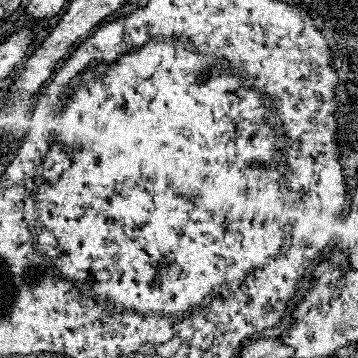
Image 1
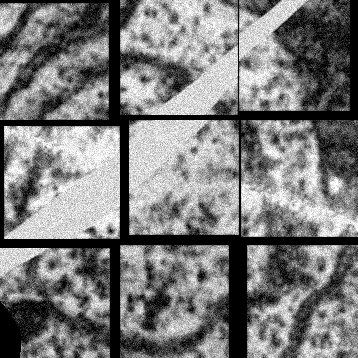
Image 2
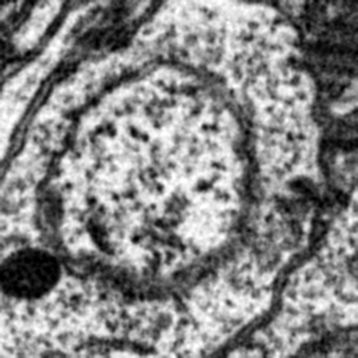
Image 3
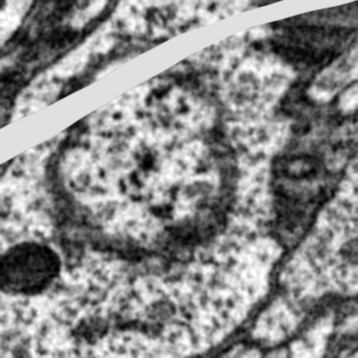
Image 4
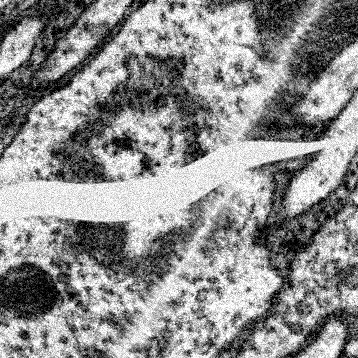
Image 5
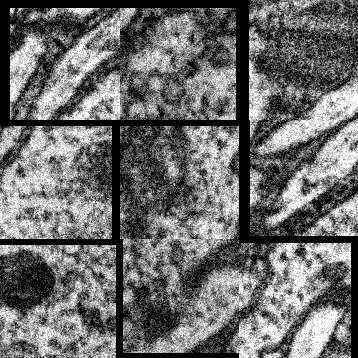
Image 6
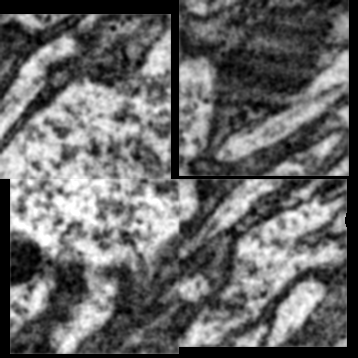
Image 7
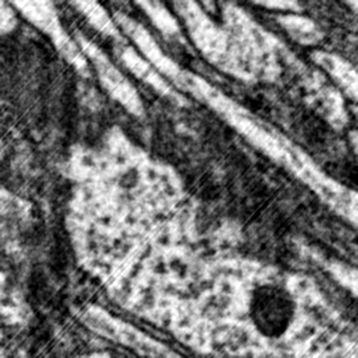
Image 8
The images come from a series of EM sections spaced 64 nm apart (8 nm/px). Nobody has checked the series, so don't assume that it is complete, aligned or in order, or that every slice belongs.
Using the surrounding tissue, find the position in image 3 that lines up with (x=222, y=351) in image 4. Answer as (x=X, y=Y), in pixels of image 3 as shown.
(x=214, y=357)

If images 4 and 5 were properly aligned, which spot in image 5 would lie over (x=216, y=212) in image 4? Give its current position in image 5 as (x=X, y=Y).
(x=225, y=239)

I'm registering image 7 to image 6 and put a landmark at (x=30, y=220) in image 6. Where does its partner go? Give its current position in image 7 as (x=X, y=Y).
(x=31, y=198)

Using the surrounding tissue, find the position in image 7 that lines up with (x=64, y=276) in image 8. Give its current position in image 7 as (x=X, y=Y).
(x=61, y=77)

